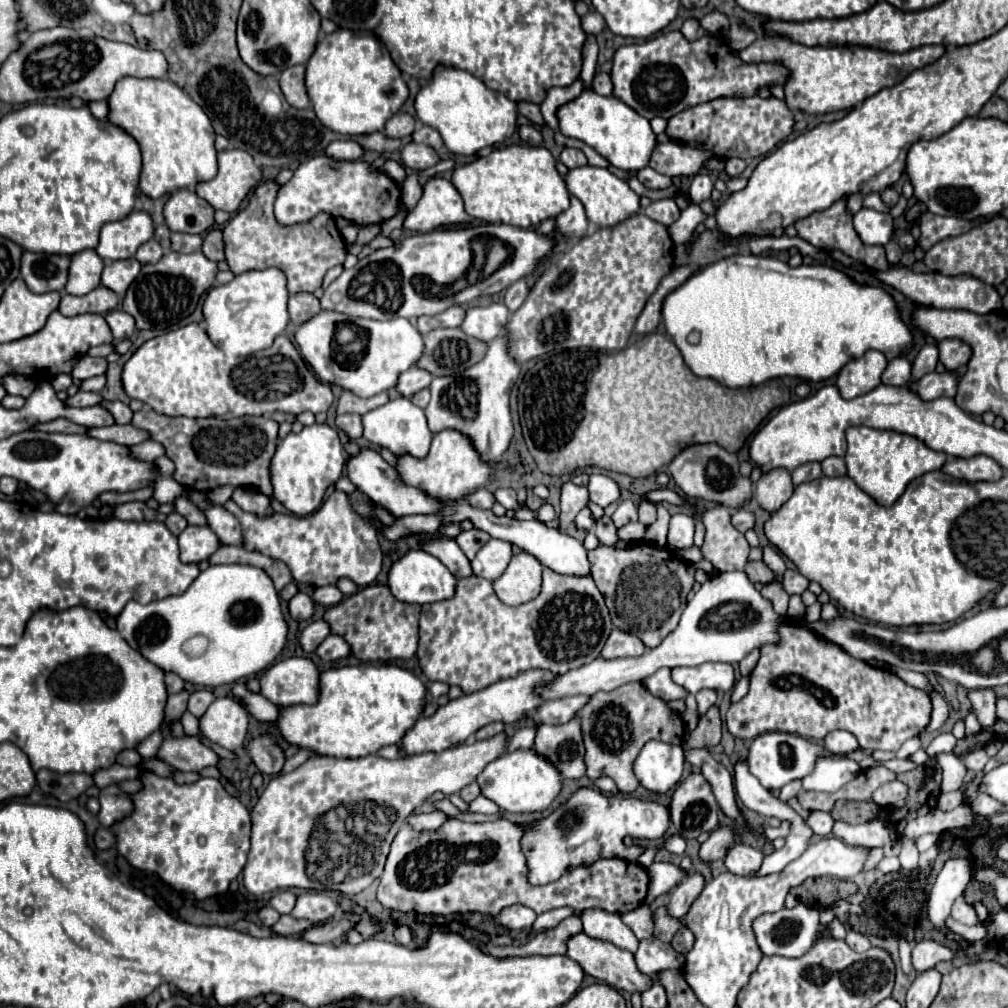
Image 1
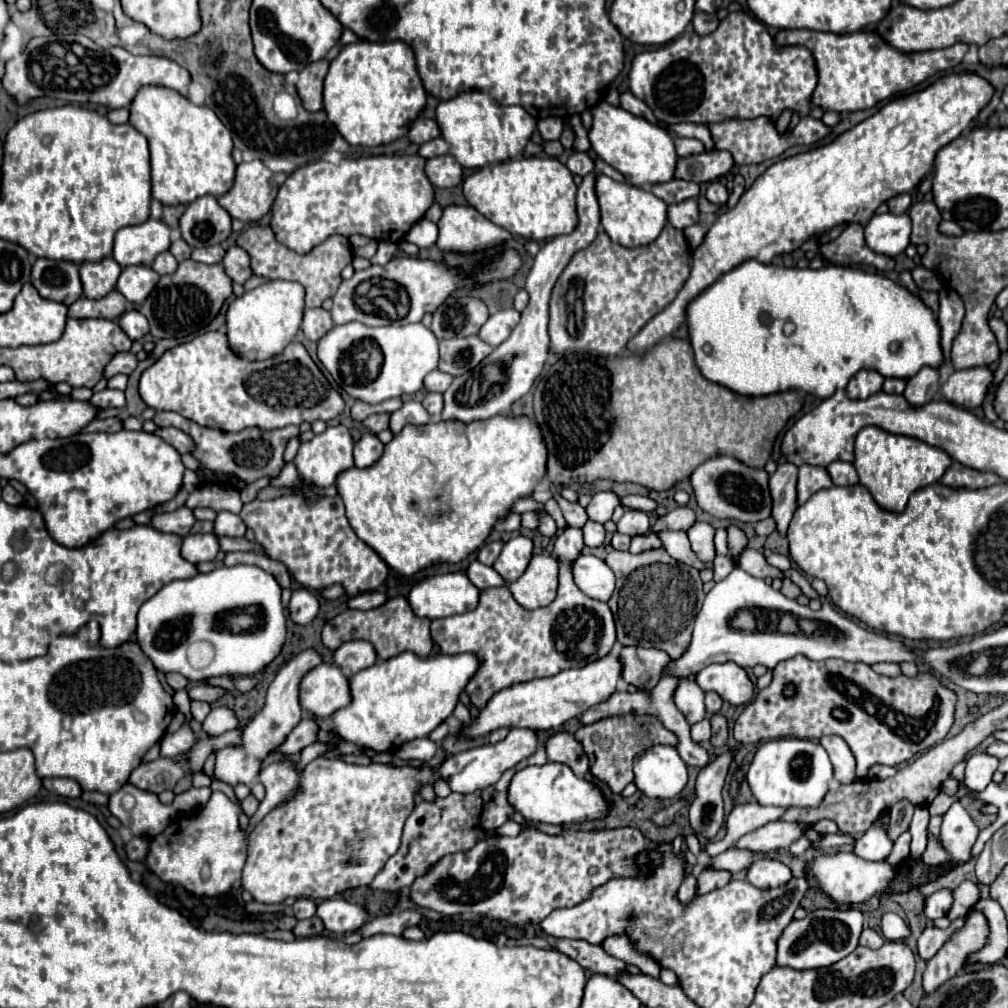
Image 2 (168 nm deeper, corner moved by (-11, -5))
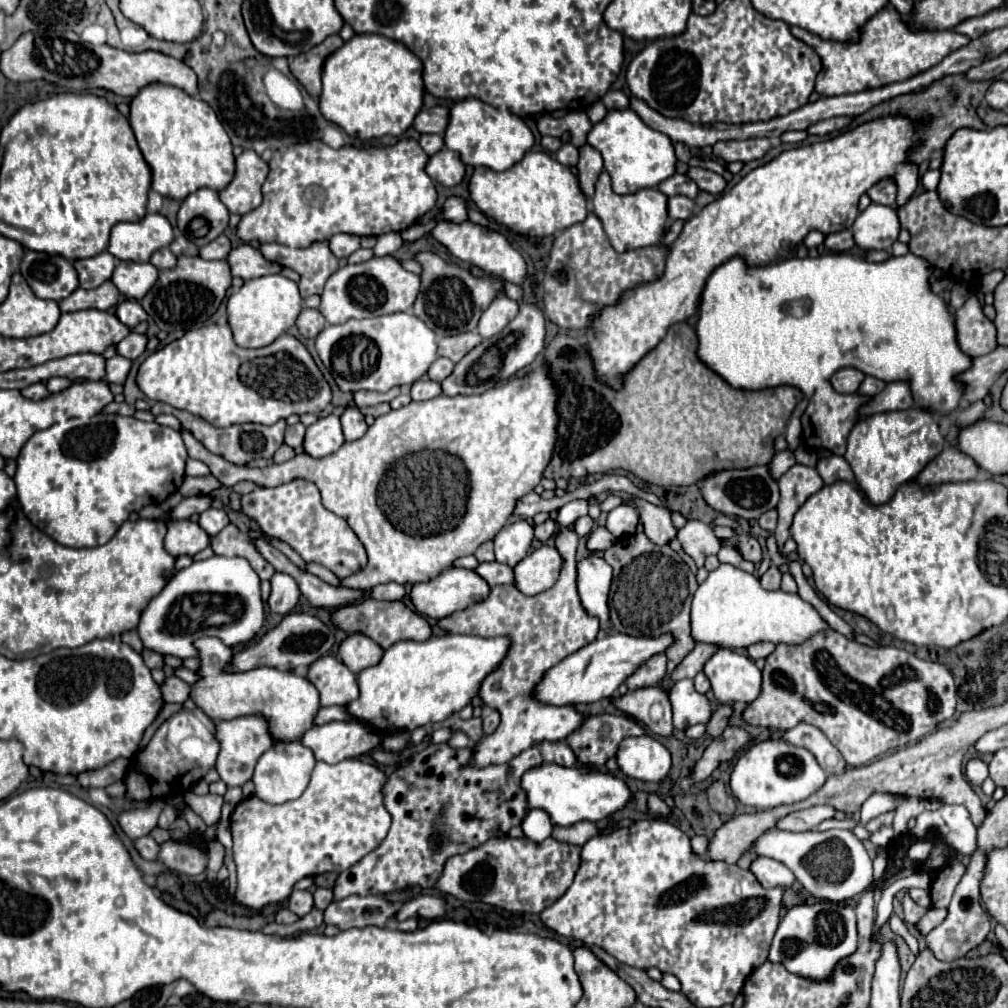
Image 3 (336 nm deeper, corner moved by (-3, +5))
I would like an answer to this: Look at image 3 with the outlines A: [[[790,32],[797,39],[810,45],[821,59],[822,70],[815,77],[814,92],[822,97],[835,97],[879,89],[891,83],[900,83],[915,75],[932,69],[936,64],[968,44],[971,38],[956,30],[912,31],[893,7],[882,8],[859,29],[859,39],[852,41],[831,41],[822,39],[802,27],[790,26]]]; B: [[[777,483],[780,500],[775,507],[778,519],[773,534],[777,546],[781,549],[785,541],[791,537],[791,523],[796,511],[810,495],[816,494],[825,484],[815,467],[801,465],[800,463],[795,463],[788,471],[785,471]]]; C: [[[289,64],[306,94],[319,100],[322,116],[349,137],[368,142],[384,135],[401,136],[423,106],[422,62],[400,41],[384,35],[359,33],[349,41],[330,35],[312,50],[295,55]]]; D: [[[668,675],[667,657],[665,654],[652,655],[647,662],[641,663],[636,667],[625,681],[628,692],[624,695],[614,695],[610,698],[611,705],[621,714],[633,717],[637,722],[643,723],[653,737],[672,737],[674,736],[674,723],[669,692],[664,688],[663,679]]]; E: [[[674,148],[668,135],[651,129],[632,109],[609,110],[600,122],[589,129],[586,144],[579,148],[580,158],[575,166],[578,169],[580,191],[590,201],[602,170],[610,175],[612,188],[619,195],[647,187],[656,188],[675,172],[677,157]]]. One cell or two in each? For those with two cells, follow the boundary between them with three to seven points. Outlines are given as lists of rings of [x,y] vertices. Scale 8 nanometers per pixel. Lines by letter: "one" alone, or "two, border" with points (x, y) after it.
A: one
B: one
C: two, border (345, 42), (336, 48), (322, 65), (319, 99)
D: two, border (662, 682), (659, 681), (655, 685), (641, 686), (628, 690)
E: two, border (586, 144), (589, 144), (599, 153), (603, 169)

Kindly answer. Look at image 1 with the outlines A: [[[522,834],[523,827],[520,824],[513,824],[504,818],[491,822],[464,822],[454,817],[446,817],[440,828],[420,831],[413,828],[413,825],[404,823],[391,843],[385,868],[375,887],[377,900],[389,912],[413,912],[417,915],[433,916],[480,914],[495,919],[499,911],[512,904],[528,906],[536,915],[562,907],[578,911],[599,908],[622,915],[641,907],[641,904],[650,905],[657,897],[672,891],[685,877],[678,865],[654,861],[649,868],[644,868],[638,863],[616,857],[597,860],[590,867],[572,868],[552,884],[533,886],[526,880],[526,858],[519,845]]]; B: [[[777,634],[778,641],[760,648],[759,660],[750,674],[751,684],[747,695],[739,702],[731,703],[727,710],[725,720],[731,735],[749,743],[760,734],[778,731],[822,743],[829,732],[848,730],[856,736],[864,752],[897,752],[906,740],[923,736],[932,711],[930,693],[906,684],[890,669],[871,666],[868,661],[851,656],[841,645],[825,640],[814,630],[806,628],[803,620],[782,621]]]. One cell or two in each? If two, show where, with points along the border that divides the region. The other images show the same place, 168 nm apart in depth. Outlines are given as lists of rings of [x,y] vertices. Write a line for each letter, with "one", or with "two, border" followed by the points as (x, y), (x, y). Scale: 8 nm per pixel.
A: two, border (646, 868), (648, 884), (644, 902)
B: one

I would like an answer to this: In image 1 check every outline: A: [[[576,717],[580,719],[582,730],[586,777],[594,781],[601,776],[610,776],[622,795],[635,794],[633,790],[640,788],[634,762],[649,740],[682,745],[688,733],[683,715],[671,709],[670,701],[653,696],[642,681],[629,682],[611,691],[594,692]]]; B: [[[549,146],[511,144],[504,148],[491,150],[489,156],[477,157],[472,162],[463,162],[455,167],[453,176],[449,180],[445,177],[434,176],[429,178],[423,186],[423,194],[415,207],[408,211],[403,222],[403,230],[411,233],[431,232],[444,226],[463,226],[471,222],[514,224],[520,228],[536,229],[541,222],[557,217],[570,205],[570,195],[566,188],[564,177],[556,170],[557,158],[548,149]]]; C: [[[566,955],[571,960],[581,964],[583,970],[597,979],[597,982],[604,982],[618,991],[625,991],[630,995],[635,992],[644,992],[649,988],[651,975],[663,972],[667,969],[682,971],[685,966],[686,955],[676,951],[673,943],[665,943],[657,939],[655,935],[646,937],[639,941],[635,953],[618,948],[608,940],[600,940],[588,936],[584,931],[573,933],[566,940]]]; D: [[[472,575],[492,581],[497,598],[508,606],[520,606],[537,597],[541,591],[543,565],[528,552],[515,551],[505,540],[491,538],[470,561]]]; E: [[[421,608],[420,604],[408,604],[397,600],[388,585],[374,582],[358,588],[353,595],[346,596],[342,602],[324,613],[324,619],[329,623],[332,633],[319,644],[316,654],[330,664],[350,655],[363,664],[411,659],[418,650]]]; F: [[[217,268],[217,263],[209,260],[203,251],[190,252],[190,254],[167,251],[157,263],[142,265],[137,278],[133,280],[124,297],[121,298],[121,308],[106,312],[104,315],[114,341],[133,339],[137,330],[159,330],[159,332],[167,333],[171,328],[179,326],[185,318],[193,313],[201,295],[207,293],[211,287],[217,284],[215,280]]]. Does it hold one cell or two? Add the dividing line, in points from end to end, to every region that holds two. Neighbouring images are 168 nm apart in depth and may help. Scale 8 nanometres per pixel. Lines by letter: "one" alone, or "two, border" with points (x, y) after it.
A: one
B: two, border (450, 180), (460, 195), (464, 210), (473, 220)
C: two, border (634, 953), (633, 959), (636, 967), (642, 973), (646, 973), (649, 976)
D: two, border (515, 551), (504, 570), (492, 581)
E: two, border (331, 633), (339, 635), (344, 640), (349, 646), (350, 654)
F: two, border (121, 307), (132, 317), (137, 329)

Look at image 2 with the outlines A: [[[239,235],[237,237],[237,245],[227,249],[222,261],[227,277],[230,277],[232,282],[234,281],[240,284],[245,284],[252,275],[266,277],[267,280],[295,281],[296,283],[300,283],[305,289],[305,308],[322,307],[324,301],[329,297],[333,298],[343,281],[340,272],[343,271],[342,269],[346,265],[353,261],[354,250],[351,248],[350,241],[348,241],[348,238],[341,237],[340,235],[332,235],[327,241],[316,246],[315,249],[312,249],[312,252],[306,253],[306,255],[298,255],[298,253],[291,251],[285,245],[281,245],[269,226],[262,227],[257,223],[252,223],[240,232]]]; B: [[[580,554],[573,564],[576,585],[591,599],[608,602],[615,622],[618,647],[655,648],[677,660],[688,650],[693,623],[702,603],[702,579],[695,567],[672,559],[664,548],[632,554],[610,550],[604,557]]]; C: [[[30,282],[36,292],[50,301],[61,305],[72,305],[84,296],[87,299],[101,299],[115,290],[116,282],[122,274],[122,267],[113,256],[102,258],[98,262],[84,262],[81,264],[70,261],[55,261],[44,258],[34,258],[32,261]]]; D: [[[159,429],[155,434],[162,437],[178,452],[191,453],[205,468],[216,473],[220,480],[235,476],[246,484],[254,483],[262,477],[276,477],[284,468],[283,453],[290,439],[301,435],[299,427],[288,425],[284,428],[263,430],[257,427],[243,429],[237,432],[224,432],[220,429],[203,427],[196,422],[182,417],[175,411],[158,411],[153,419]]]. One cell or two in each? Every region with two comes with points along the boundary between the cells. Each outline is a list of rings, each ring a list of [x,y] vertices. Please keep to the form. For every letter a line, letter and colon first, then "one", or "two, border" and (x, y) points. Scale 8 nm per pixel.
A: two, border (236, 245), (239, 245), (247, 253), (250, 259), (250, 267), (254, 274)
B: two, border (604, 557), (604, 562), (614, 573), (614, 591), (608, 602)
C: two, border (79, 264), (78, 274), (83, 295)
D: two, border (159, 428), (174, 426), (183, 430), (193, 440), (193, 453)

